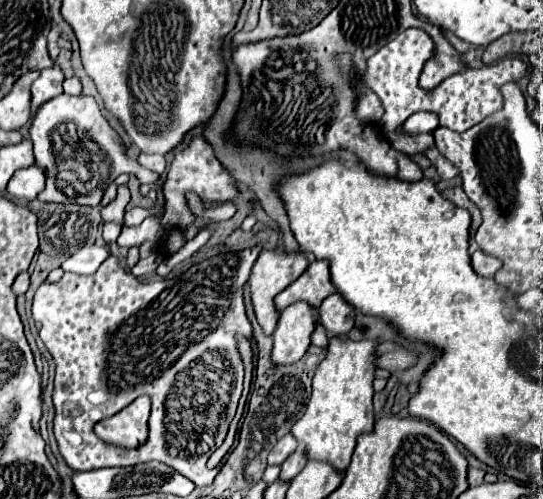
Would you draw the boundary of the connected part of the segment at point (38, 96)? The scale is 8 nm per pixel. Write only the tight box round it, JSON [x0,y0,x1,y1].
[20,65,64,139]

